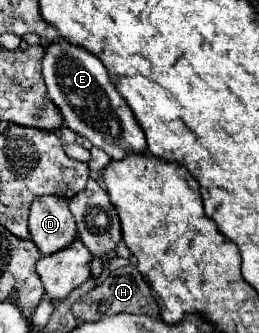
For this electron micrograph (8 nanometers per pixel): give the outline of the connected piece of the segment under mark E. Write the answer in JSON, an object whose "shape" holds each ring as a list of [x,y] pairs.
{"shape":[[[59,41],[59,45],[49,45],[43,61],[43,79],[53,103],[61,109],[65,127],[79,135],[85,135],[95,147],[103,149],[111,159],[119,161],[129,153],[145,153],[147,141],[145,133],[135,121],[129,105],[117,93],[109,81],[105,65],[81,47],[69,41]]]}

